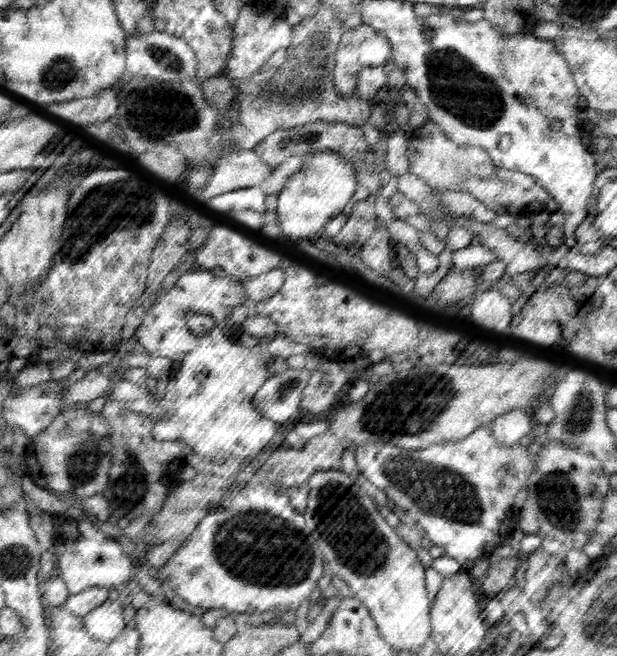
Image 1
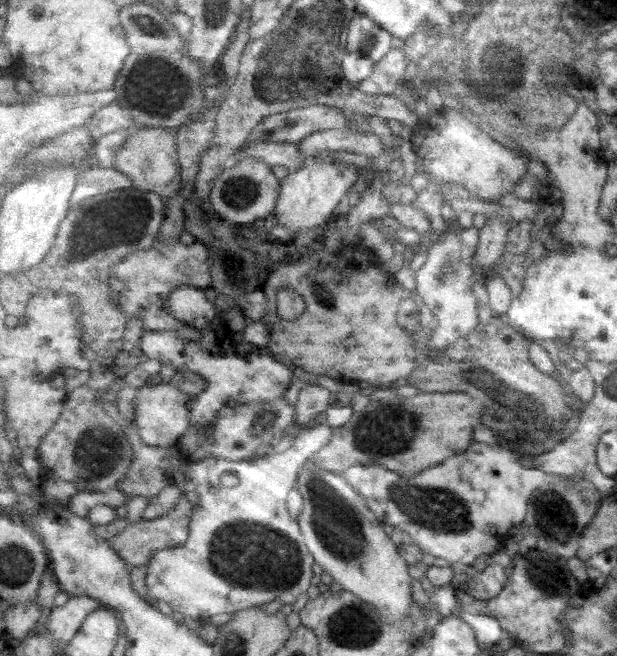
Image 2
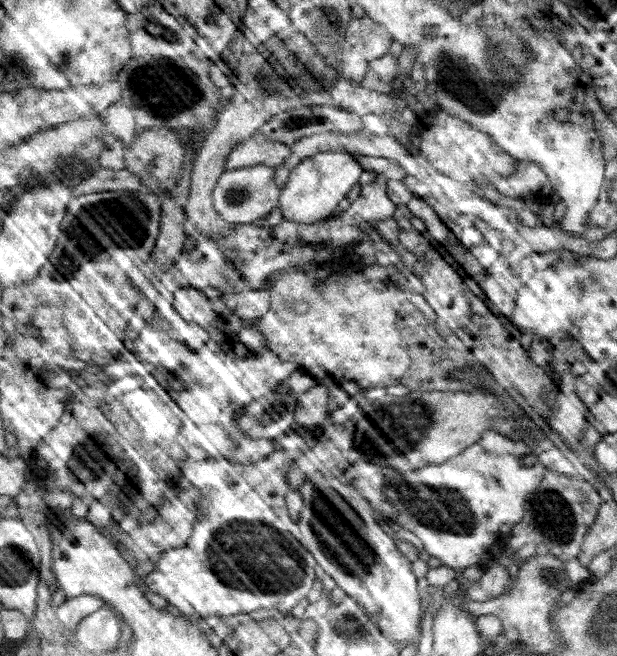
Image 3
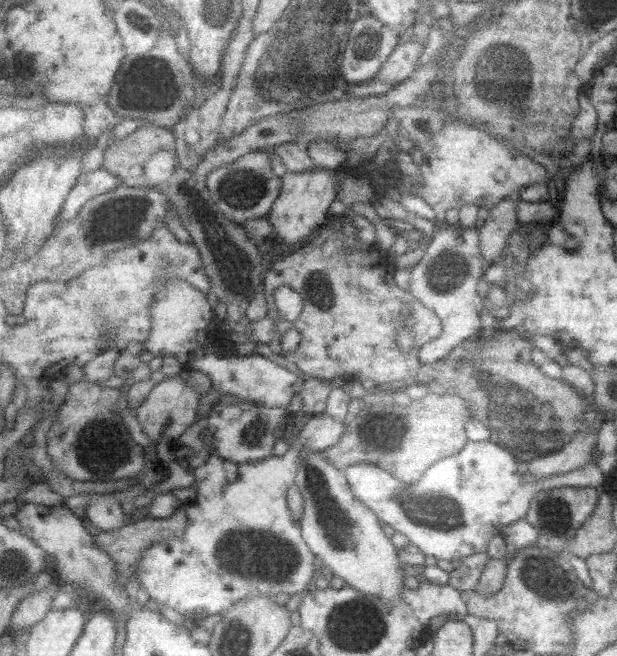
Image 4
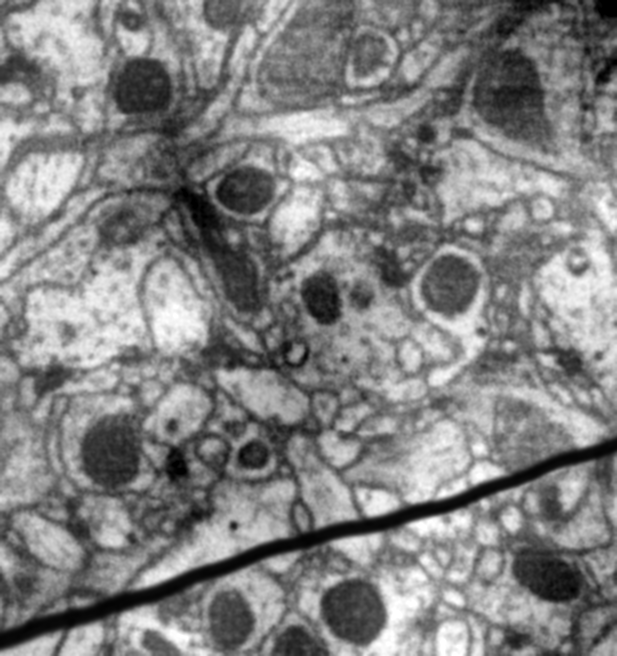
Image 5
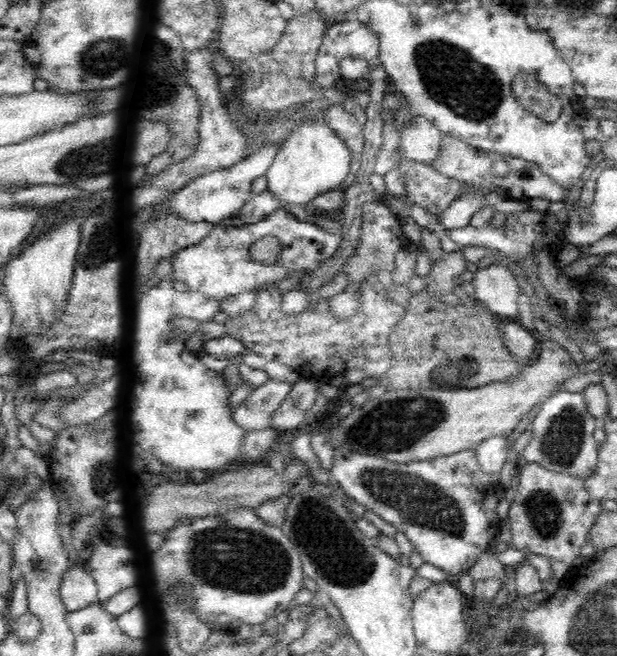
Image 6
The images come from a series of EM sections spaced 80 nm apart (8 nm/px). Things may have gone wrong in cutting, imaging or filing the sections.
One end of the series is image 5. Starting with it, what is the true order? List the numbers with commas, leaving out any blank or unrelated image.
5, 4, 2, 3, 1, 6

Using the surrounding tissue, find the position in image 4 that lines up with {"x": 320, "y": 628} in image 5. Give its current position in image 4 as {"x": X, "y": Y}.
{"x": 325, "y": 641}

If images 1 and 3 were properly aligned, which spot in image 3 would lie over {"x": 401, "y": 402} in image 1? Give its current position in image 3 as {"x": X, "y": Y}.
{"x": 392, "y": 423}

